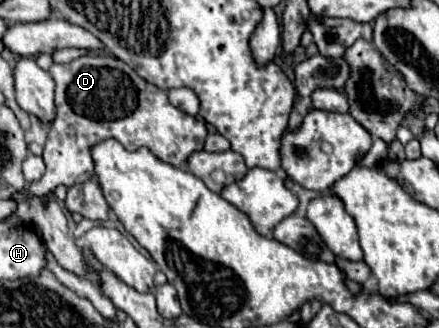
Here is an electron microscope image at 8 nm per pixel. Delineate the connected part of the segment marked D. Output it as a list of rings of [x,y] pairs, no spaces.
[[[91,53],[83,55],[79,59],[73,59],[69,63],[57,65],[53,63],[49,67],[49,75],[55,81],[55,105],[57,105],[57,117],[53,125],[49,127],[45,151],[43,151],[43,161],[47,165],[45,175],[39,181],[33,181],[27,185],[25,193],[31,197],[47,197],[51,195],[59,185],[73,187],[75,183],[85,183],[95,177],[93,169],[93,159],[91,159],[91,147],[95,143],[101,143],[105,139],[117,139],[125,149],[135,151],[139,147],[147,147],[155,157],[159,157],[165,163],[171,163],[175,167],[185,167],[187,159],[191,153],[201,151],[205,137],[207,137],[207,127],[201,117],[191,117],[185,111],[179,111],[173,107],[167,99],[167,91],[147,83],[141,79],[127,63],[119,61],[113,55],[107,53]]]

